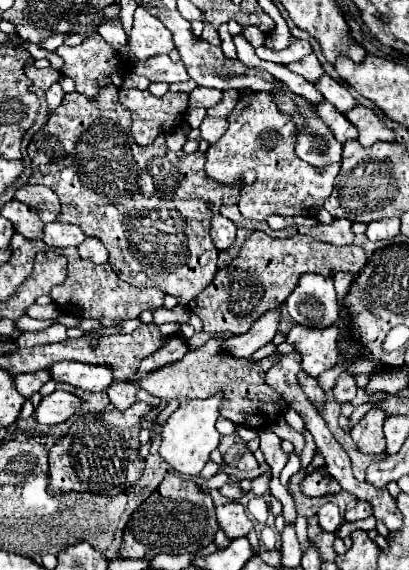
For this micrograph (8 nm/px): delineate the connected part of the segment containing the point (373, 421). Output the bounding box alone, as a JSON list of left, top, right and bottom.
[350,408,386,456]

